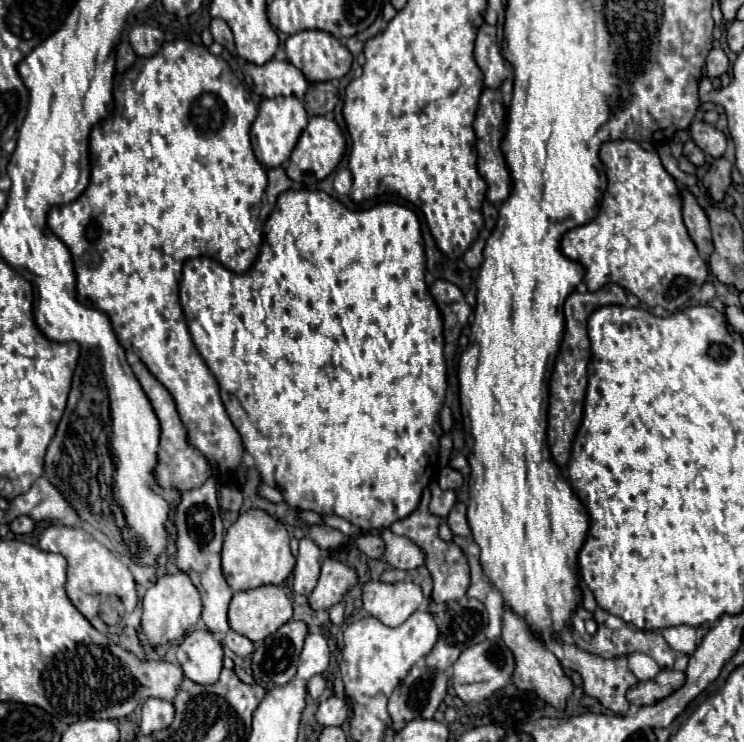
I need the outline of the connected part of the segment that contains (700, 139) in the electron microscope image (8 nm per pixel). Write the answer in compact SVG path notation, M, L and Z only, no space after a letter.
M694 121L690 125L690 135L694 139L694 143L708 155L722 157L726 151L726 137L722 131L718 131L716 127L704 123L704 121Z

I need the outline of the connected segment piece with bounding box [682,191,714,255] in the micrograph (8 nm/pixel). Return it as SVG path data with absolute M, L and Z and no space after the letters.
M682 191L682 197L684 197L684 223L686 223L686 229L688 229L688 235L692 237L694 245L700 253L710 255L714 251L714 245L712 245L708 217L700 209L700 205L692 197L692 193Z

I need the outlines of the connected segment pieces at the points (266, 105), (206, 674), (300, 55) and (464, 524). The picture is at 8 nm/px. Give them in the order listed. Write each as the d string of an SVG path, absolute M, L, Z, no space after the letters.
M274 97L274 99L264 99L260 103L260 111L256 121L252 123L250 129L250 141L252 141L252 149L256 153L256 159L266 167L280 167L288 161L300 133L304 131L304 127L308 125L308 113L302 105L300 99L296 97Z
M202 629L186 633L176 649L176 659L188 679L198 685L212 685L220 677L224 651L212 633Z
M300 31L284 43L288 61L312 83L342 79L352 65L350 51L330 33Z
M456 503L446 521L448 521L454 535L470 537L470 527L468 527L468 521L466 521L466 505L464 503Z

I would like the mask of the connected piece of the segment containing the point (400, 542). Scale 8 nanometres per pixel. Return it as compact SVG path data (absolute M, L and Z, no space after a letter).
M386 529L382 539L386 543L382 559L388 561L394 569L416 569L424 565L424 551L416 547L408 537L398 537L390 529Z

